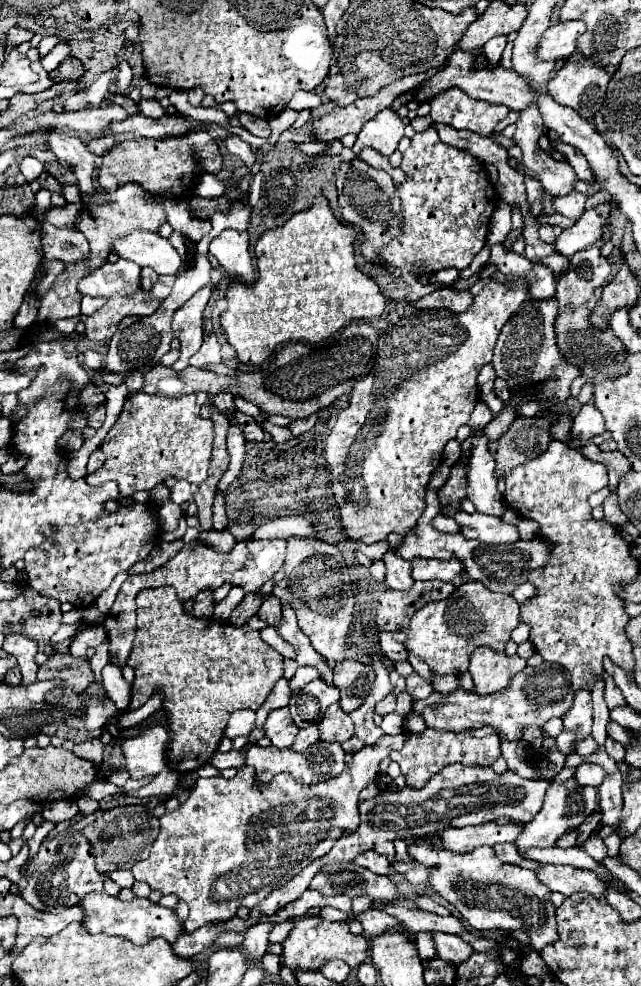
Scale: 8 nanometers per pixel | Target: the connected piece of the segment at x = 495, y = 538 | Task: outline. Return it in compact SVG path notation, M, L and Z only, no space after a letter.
M458 510L456 514L452 514L452 518L460 524L460 532L464 534L464 538L474 538L478 542L484 544L512 544L516 540L520 540L518 528L512 524L506 524L502 518L498 516L488 516L488 514L466 514L462 510Z

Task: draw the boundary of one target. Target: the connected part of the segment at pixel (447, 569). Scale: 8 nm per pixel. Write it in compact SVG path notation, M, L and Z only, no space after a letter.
M418 558L416 562L412 562L414 580L442 580L442 582L460 584L464 572L466 572L464 562L460 558L450 558L450 560Z

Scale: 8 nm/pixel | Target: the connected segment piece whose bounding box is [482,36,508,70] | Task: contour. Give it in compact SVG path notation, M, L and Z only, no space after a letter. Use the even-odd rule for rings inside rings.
M496 36L496 38L490 38L490 40L484 44L482 52L484 52L486 60L488 60L488 68L490 68L490 70L498 68L500 54L502 54L502 50L504 50L506 42L508 42L508 40L506 40L506 36Z

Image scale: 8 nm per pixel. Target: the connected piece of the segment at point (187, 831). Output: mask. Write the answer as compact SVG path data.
M384 734L374 746L364 746L354 754L354 760L346 764L344 772L328 782L302 786L292 780L290 774L278 774L272 782L260 790L252 788L252 768L242 766L234 778L214 776L198 778L190 788L190 796L176 810L160 816L160 832L152 844L152 852L146 860L134 864L132 872L136 880L144 880L152 890L174 892L190 908L186 924L218 924L236 916L240 906L256 908L276 888L284 886L288 878L294 878L314 858L328 854L336 838L344 830L354 830L360 824L358 818L358 794L376 776L378 764L392 752L402 750L406 734Z

